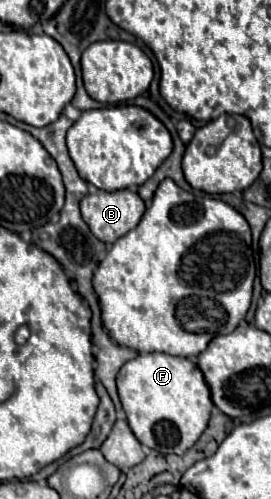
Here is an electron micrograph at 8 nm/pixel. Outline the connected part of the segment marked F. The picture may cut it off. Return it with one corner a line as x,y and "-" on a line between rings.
166,353
138,355
122,365
120,373
116,375
116,383
132,433
142,445
158,453
182,455
208,427
212,411
210,389
198,365
186,357

